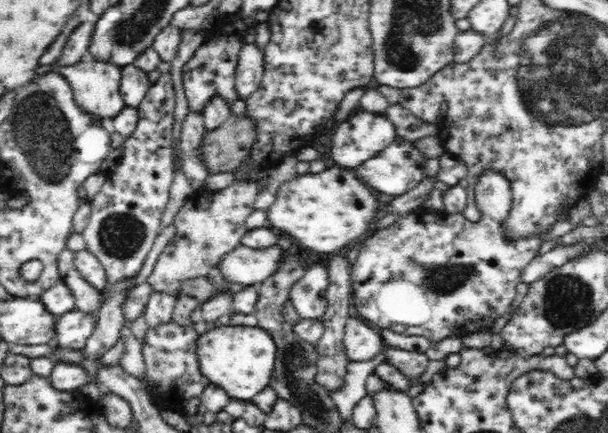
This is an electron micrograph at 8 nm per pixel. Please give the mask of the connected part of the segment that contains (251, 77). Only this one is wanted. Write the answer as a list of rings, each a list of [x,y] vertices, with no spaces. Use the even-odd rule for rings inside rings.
[[[245,44],[240,50],[236,72],[236,89],[239,96],[246,98],[263,79],[265,54],[257,44]]]

